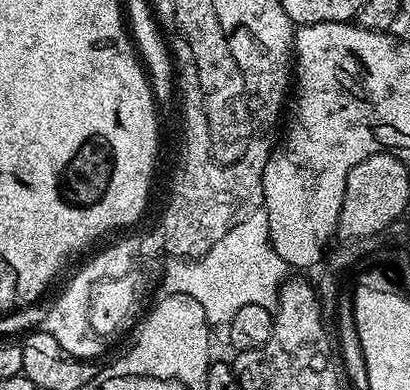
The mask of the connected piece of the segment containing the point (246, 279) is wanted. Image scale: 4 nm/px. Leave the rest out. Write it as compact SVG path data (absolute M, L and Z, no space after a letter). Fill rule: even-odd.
M261 208L253 212L253 216L245 216L237 228L229 228L209 252L202 254L200 258L186 259L173 258L166 259L167 267L163 270L163 286L167 294L188 294L205 308L205 316L208 323L225 324L238 310L245 308L245 304L261 304L265 309L274 311L279 304L279 287L283 285L289 274L287 263L277 256L277 252L271 243L269 236L269 216Z

